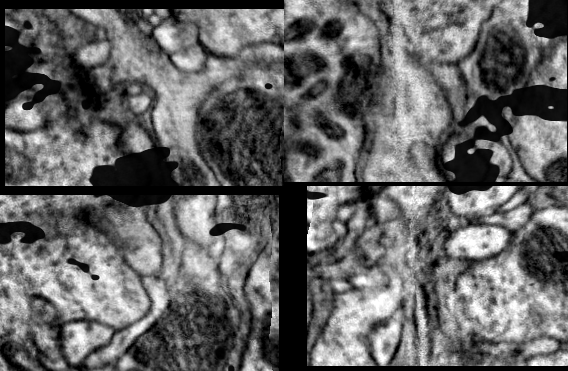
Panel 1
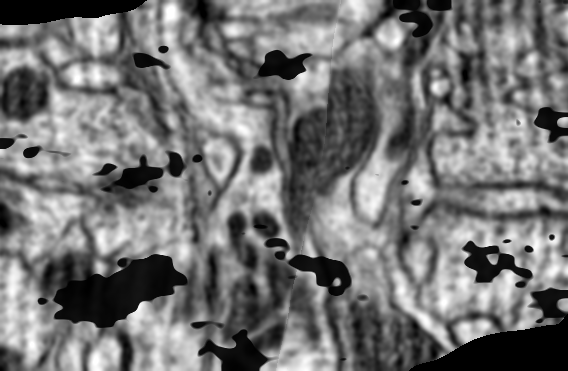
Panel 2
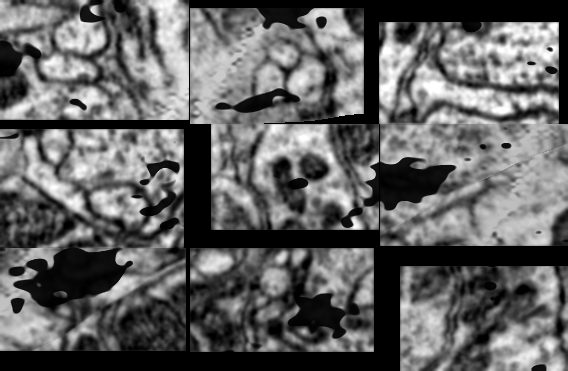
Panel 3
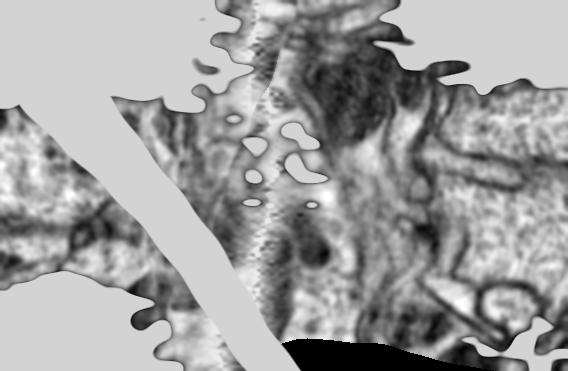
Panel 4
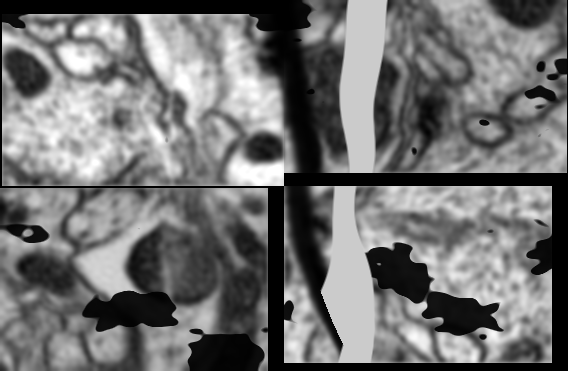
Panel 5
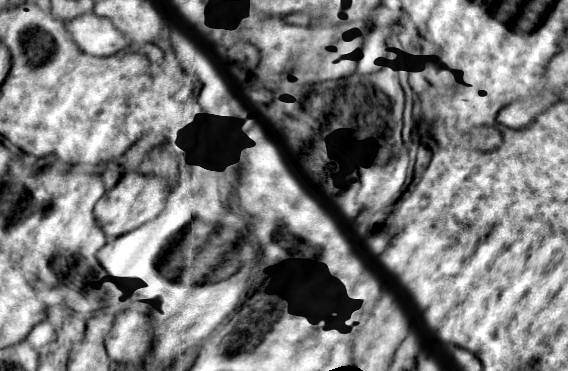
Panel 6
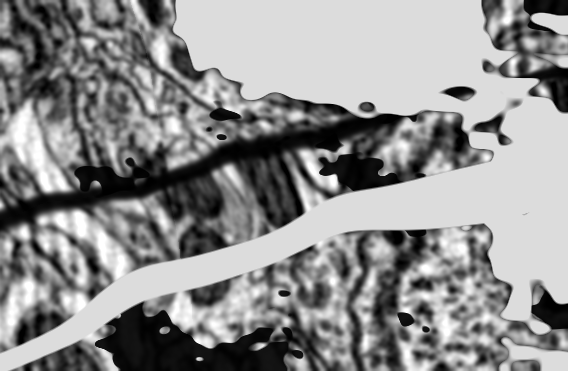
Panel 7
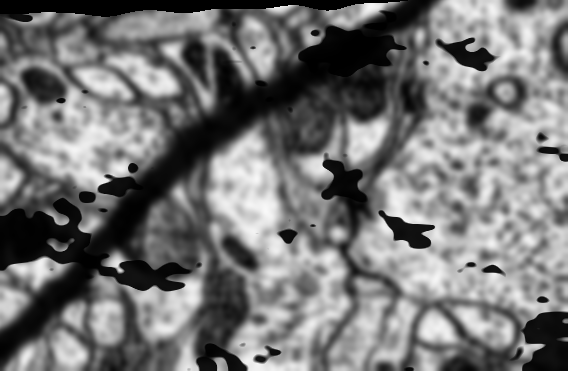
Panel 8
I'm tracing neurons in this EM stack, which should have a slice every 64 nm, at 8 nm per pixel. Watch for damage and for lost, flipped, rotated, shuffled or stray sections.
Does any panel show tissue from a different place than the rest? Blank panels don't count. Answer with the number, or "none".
7

